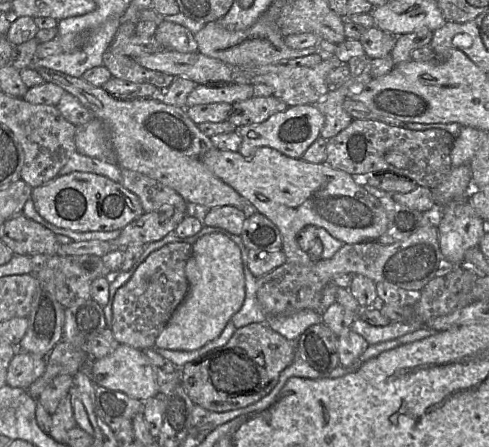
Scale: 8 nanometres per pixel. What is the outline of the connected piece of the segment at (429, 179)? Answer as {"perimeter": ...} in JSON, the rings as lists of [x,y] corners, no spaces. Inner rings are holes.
{"perimeter":[[[353,119],[352,122],[337,135],[327,139],[326,163],[334,169],[344,171],[350,175],[367,173],[392,173],[413,180],[417,185],[434,189],[452,168],[451,150],[454,136],[444,129],[430,128],[426,130],[411,130],[387,124],[380,119]],[[388,151],[398,151],[407,160],[404,168],[398,168],[385,159]]]}

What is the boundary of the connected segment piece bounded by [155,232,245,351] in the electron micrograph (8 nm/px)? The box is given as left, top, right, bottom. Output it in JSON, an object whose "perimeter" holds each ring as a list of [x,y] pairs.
{"perimeter":[[[220,232],[205,234],[192,245],[185,274],[188,293],[158,335],[156,348],[179,351],[200,349],[219,337],[245,300],[245,275],[240,249],[232,239]]]}

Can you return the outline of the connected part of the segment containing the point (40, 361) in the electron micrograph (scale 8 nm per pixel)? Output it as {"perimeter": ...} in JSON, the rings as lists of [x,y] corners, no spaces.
{"perimeter":[[[17,349],[7,370],[6,385],[27,389],[46,369],[46,357]]]}

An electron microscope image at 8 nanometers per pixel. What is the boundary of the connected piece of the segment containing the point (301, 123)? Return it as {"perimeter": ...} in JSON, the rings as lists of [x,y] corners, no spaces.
{"perimeter":[[[314,104],[288,106],[283,112],[270,116],[259,124],[245,125],[236,128],[242,142],[239,153],[244,157],[250,157],[260,147],[270,147],[282,154],[300,159],[308,147],[320,136],[325,117]]]}

